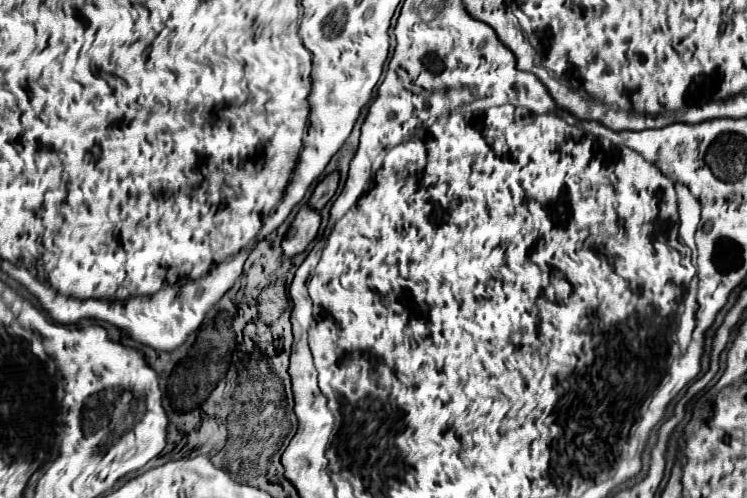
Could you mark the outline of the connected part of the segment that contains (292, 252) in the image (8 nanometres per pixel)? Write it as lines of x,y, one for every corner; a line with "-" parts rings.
305,204
299,210
299,214
295,216
295,220
293,220
291,228
287,230
285,238
281,240
283,260
289,260
289,258
301,254
309,246
309,242
317,236
319,222
321,222
321,216
313,214
313,210
309,210
309,206

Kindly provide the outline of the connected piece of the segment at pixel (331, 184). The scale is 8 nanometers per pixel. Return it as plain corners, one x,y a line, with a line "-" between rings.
333,172
331,176
325,176
325,178
315,186
311,198
307,200
309,206
311,206
313,210
321,210
321,208
331,200
331,196
335,194
337,184
339,184
339,174
337,174
337,172

